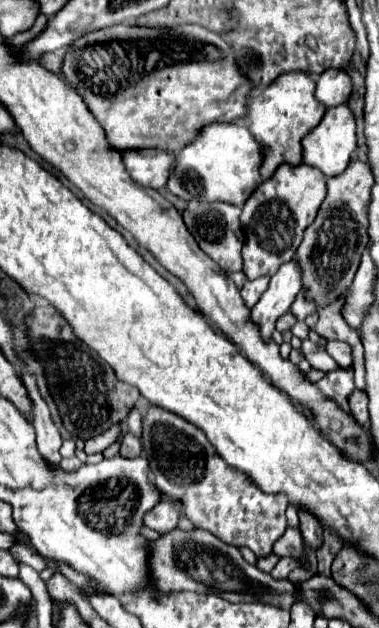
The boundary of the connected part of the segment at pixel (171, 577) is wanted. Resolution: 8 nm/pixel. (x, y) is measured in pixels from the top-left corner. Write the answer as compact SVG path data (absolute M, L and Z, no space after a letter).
M175 528L175 532L167 532L149 544L151 560L147 560L147 564L151 564L151 580L159 596L191 590L201 594L217 594L229 602L269 602L281 608L291 608L295 600L293 582L275 580L257 566L247 564L239 548L221 542L207 530L193 528L185 532Z

